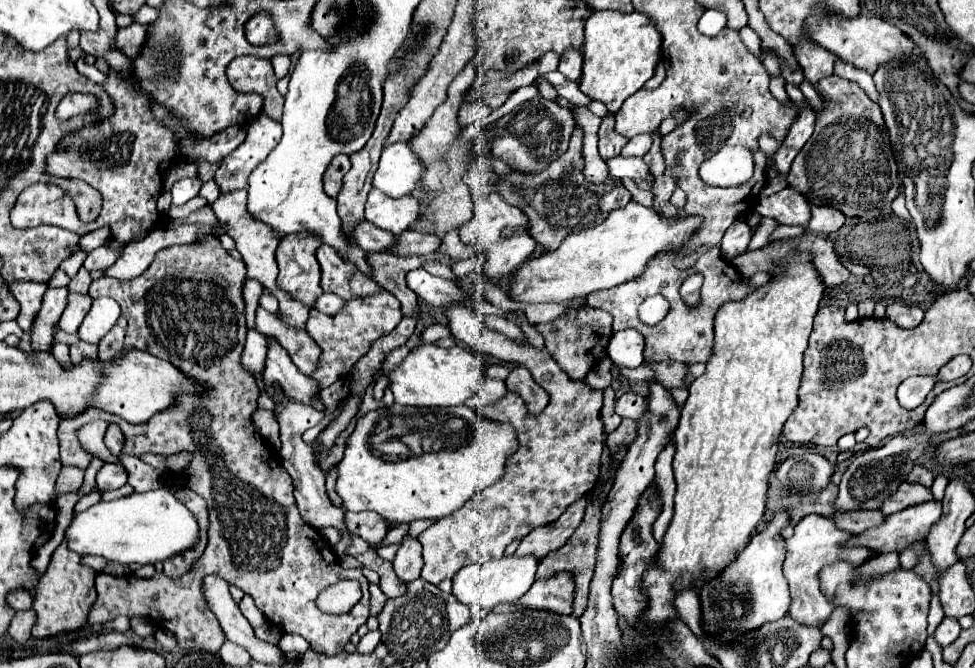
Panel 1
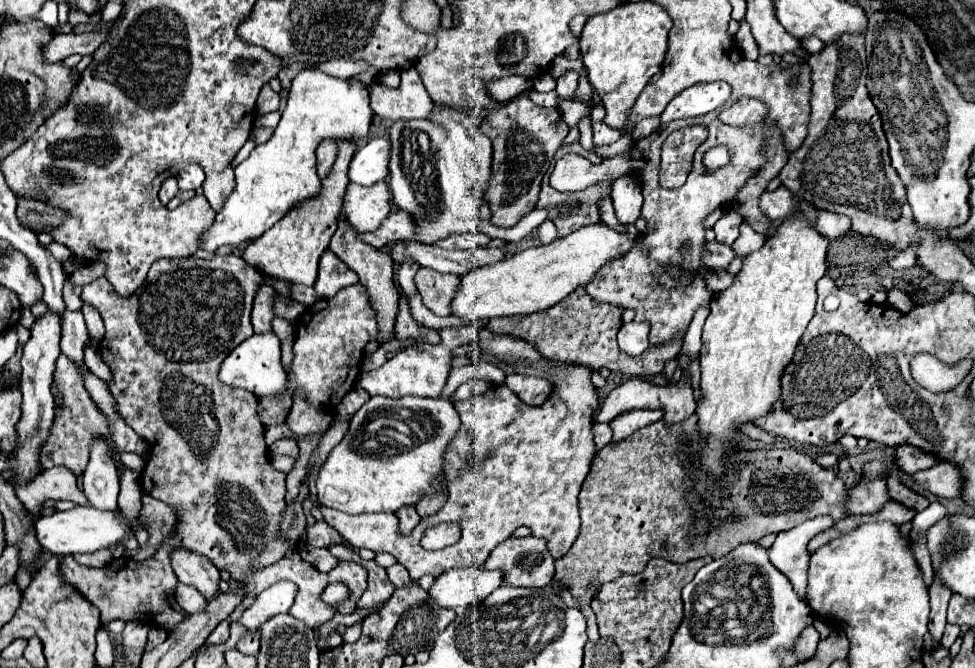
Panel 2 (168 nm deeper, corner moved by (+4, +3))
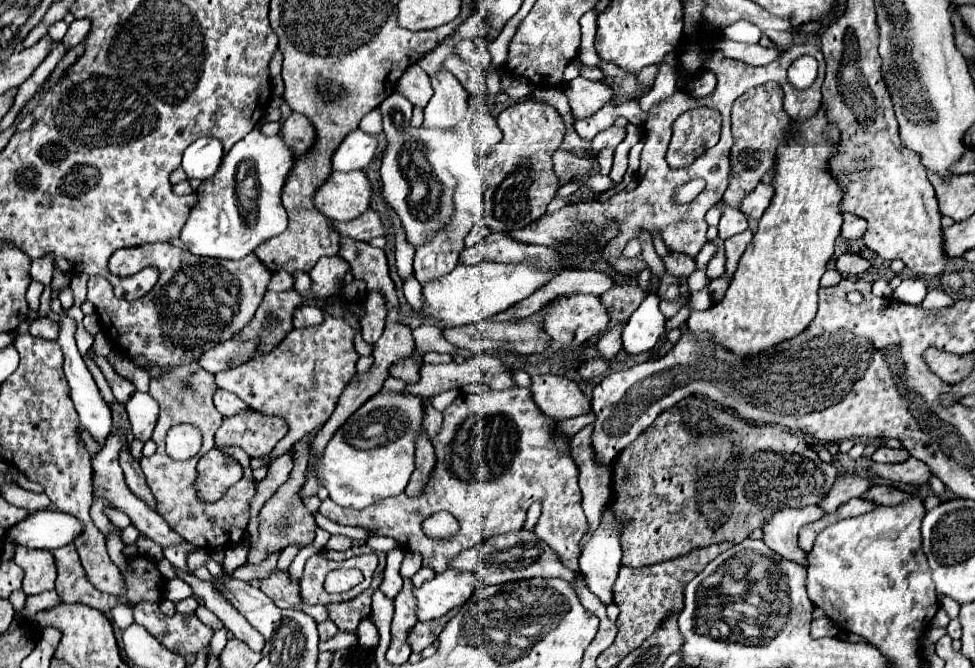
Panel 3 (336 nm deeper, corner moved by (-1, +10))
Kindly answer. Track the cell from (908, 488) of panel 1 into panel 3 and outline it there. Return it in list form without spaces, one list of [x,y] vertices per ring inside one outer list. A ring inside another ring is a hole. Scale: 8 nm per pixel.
[[[840,476],[836,478],[834,488],[828,492],[828,496],[818,504],[822,506],[824,512],[832,514],[836,512],[842,504],[846,504],[846,500],[852,498],[860,498],[864,496],[872,486],[870,478],[860,478],[860,476]]]

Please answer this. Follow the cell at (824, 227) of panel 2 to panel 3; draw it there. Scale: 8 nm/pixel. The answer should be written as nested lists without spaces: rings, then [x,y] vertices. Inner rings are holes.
[[[844,214],[844,224],[842,224],[842,236],[844,238],[860,238],[866,232],[866,220],[854,216],[854,214]]]

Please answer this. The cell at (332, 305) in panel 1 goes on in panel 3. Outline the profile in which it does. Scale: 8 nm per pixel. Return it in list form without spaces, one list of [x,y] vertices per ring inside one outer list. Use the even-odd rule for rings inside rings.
[[[274,272],[272,280],[268,284],[268,290],[276,290],[276,292],[284,292],[284,290],[292,290],[294,288],[294,276],[288,272]]]

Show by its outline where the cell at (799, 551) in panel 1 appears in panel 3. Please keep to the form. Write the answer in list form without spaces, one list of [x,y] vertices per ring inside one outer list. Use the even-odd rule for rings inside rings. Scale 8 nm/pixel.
[[[806,506],[800,510],[786,508],[780,510],[764,528],[764,544],[778,552],[786,560],[794,560],[802,566],[808,566],[808,554],[798,548],[798,532],[802,526],[820,520],[824,516],[820,506]]]

